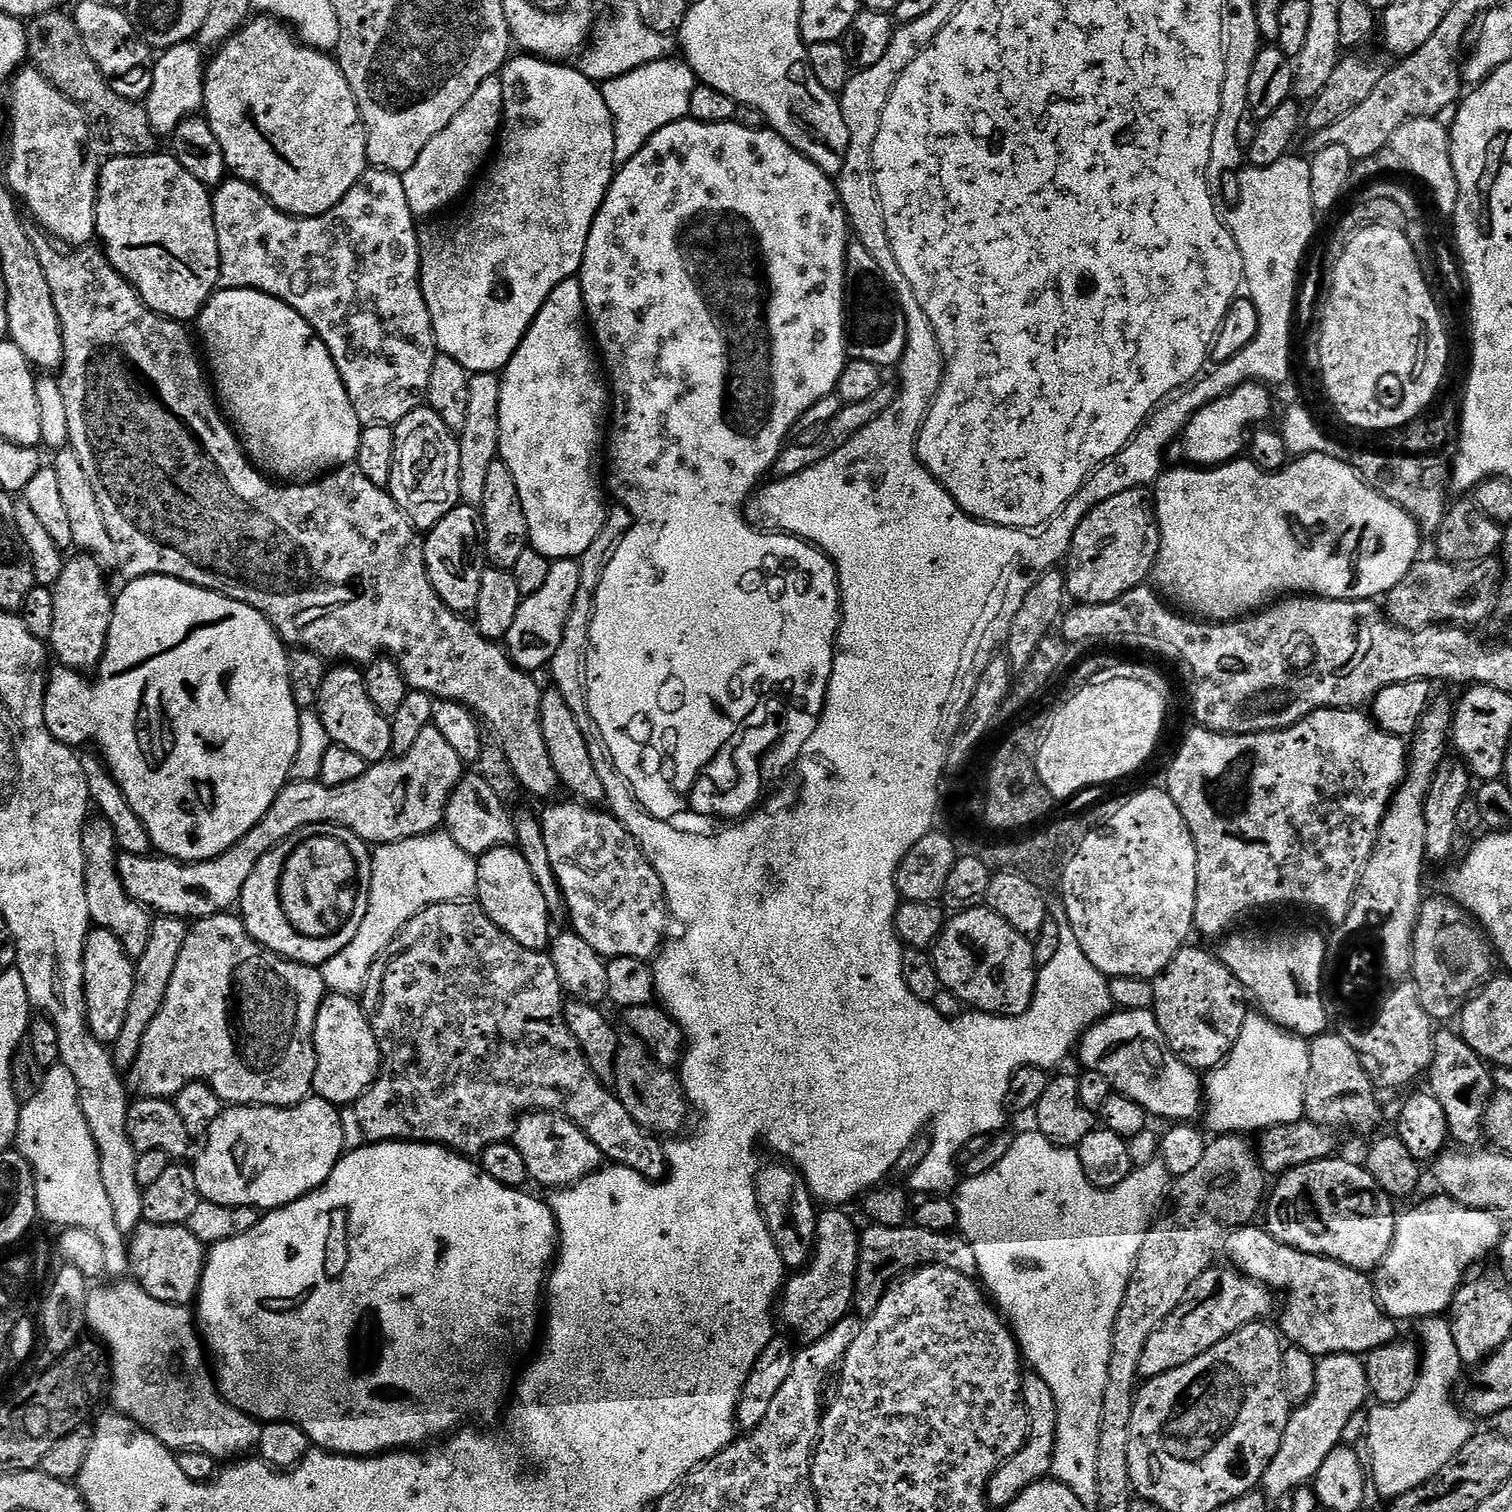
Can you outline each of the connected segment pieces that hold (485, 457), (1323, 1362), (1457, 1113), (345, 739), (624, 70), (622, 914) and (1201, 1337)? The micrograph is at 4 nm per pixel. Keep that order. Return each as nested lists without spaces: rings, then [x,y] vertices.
[[[494,372],[470,375],[470,410],[466,426],[458,434],[460,441],[460,499],[472,508],[480,508],[486,498],[486,473],[500,454],[498,406],[502,398],[501,377]]]
[[[1330,1355],[1317,1361],[1315,1392],[1307,1403],[1299,1405],[1287,1423],[1286,1432],[1332,1432],[1332,1444],[1341,1445],[1341,1436],[1352,1414],[1360,1412],[1370,1398],[1365,1366],[1360,1356]]]
[[[1455,1031],[1440,1032],[1433,1035],[1433,1057],[1428,1071],[1430,1085],[1428,1090],[1438,1099],[1447,1116],[1451,1139],[1465,1149],[1475,1149],[1483,1141],[1481,1130],[1485,1106],[1495,1091],[1495,1079],[1487,1063],[1481,1059],[1464,1037]]]
[[[348,662],[329,667],[315,711],[319,712],[322,726],[326,726],[326,734],[330,734],[333,744],[354,750],[354,754],[362,754],[369,765],[378,764],[393,755],[389,717],[383,716],[374,702],[370,702],[370,694],[364,685],[364,672],[359,667]]]
[[[628,2],[617,10],[616,16],[610,17],[609,20],[601,19],[595,25],[591,33],[590,47],[579,57],[578,67],[586,78],[603,82],[618,78],[622,74],[630,74],[650,62],[667,60],[677,51],[677,48],[676,36],[658,34],[650,30],[650,26],[642,22],[635,3]]]
[[[583,802],[571,803],[556,804],[539,817],[547,853],[550,854],[550,864],[557,876],[561,894],[564,895],[567,915],[572,915],[571,931],[586,938],[586,942],[594,946],[599,956],[629,956],[651,961],[665,943],[664,931],[668,928],[668,919],[670,920],[668,899],[662,878],[658,878],[658,870],[648,861],[640,843],[611,811]]]
[[[1211,1266],[1189,1288],[1188,1296],[1177,1306],[1160,1328],[1154,1330],[1142,1353],[1140,1376],[1153,1380],[1170,1369],[1194,1362],[1206,1350],[1234,1334],[1242,1326],[1268,1318],[1272,1312],[1273,1293],[1262,1284],[1249,1280],[1231,1266]]]

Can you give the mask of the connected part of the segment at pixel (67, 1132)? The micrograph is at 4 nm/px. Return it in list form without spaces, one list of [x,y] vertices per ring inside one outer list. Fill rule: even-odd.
[[[57,1066],[55,1068],[49,1068],[43,1073],[42,1083],[37,1087],[36,1093],[33,1094],[29,1100],[23,1101],[21,1110],[20,1110],[20,1121],[18,1122],[18,1130],[16,1131],[16,1139],[14,1141],[15,1151],[22,1153],[29,1162],[32,1163],[32,1171],[36,1173],[36,1201],[39,1206],[39,1219],[41,1221],[49,1220],[52,1224],[60,1224],[61,1229],[67,1228],[81,1228],[82,1230],[92,1231],[98,1236],[102,1245],[105,1246],[106,1258],[106,1273],[109,1277],[120,1278],[123,1272],[127,1273],[129,1271],[130,1265],[128,1262],[128,1245],[129,1241],[126,1239],[126,1236],[118,1228],[118,1222],[115,1221],[115,1212],[114,1206],[111,1205],[110,1196],[106,1192],[106,1188],[103,1185],[103,1176],[102,1176],[102,1166],[100,1165],[100,1154],[99,1148],[95,1144],[94,1134],[91,1132],[90,1126],[87,1124],[86,1114],[83,1113],[83,1106],[80,1105],[80,1094],[79,1088],[76,1085],[75,1078],[71,1074],[70,1070],[63,1066]]]

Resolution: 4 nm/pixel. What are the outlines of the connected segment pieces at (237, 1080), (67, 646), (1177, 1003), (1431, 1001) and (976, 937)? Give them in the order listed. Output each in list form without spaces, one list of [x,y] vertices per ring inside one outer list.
[[[226,911],[219,912],[216,916],[206,916],[197,919],[188,929],[182,954],[178,954],[178,962],[174,966],[174,978],[170,978],[170,990],[166,994],[166,1002],[162,1010],[158,1010],[154,1022],[150,1024],[150,1030],[146,1030],[146,1038],[142,1038],[138,1058],[130,1072],[144,1096],[175,1098],[188,1084],[197,1082],[209,1084],[221,1102],[228,1106],[259,1106],[264,1100],[292,1100],[300,1104],[313,1095],[316,1052],[308,1052],[308,1072],[304,1072],[304,980],[308,980],[308,992],[326,992],[320,969],[287,960],[285,956],[263,948],[260,941],[248,933],[247,923],[239,915],[236,915],[237,917],[232,915],[236,914]]]
[[[91,554],[75,555],[65,559],[64,570],[54,585],[54,630],[50,648],[63,667],[88,674],[99,669],[106,650],[114,592],[108,589],[108,580],[104,577],[105,565],[97,557]]]
[[[1185,946],[1169,964],[1164,967],[1164,971],[1152,980],[1154,990],[1154,1002],[1151,1011],[1156,1017],[1158,1026],[1170,1046],[1170,1050],[1180,1059],[1183,1064],[1197,1070],[1213,1070],[1218,1068],[1227,1057],[1235,1043],[1238,1042],[1239,1035],[1242,1034],[1242,1026],[1250,1014],[1250,997],[1244,991],[1242,982],[1230,969],[1220,961],[1219,955],[1203,952],[1200,948]]]
[[[1429,895],[1420,905],[1412,943],[1414,976],[1417,976],[1420,1001],[1436,1022],[1446,1019],[1448,1012],[1455,1013],[1490,976],[1490,941],[1484,929],[1477,925],[1462,905],[1441,896]]]
[[[985,906],[955,913],[945,923],[930,955],[941,989],[952,991],[962,1005],[978,1012],[990,1012],[993,1016],[1021,1016],[1027,1008],[1031,1008],[1036,993],[1038,960],[1036,964],[1036,952],[1032,949],[1032,944],[1029,937],[1018,934],[1018,930],[1010,926],[1010,922],[1006,922],[997,912]]]

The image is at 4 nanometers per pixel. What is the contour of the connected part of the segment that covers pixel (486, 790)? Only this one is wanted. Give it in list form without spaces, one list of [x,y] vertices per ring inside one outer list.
[[[470,772],[461,777],[452,792],[444,826],[460,849],[479,858],[494,848],[511,847],[515,843],[515,817],[508,810],[507,803],[498,798],[486,780],[477,772]]]

